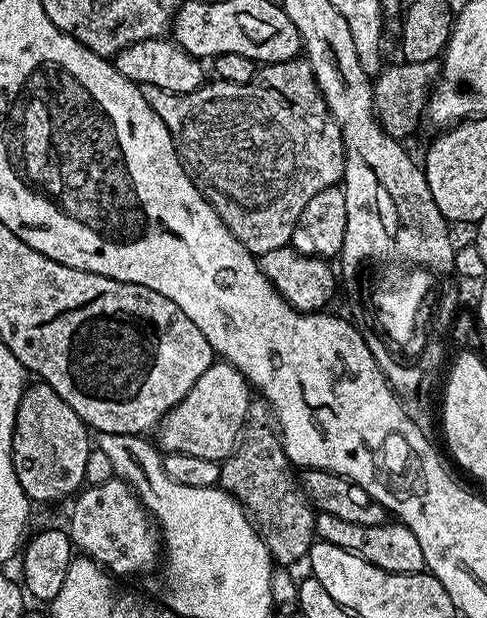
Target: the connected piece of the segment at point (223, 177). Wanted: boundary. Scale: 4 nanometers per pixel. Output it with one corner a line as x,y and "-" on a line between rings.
297,57
285,63
269,63
261,66
257,70
256,76
250,82
242,85
234,85
216,79
215,81
205,82
203,87
194,89
192,93
182,93
181,95
166,93
162,89
158,89
158,85
139,85
139,89
142,97
146,97
150,109
154,109
154,113
158,113
158,117
162,117
162,121
174,141
176,152
180,155
180,161
184,164
185,171
207,188
208,202
216,208
216,212
220,214
222,221
229,227
230,233
234,233
234,237
238,237
238,241
242,241
242,245
246,245
246,249
252,255
259,257
270,253
270,249
282,249
289,246
294,233
294,225
298,225
298,217
302,217
302,209
306,209
307,203
316,194
322,193
322,189
337,186
344,178
342,133
338,129
334,117
328,112
328,106
318,89
316,78
307,58

